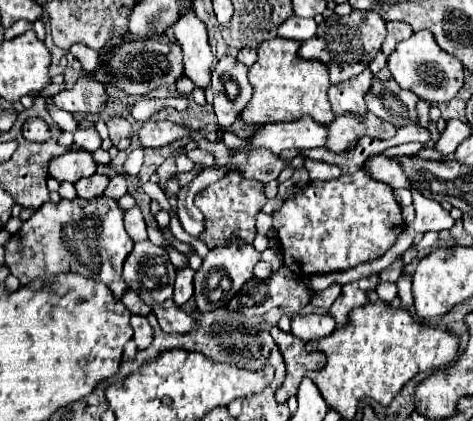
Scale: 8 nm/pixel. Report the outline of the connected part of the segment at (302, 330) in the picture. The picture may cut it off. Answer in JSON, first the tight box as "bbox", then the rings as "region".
{"bbox":[292,314,336,342],"region":[[[308,314],[292,316],[292,336],[302,342],[312,342],[330,336],[336,330],[336,322],[330,314]]]}

